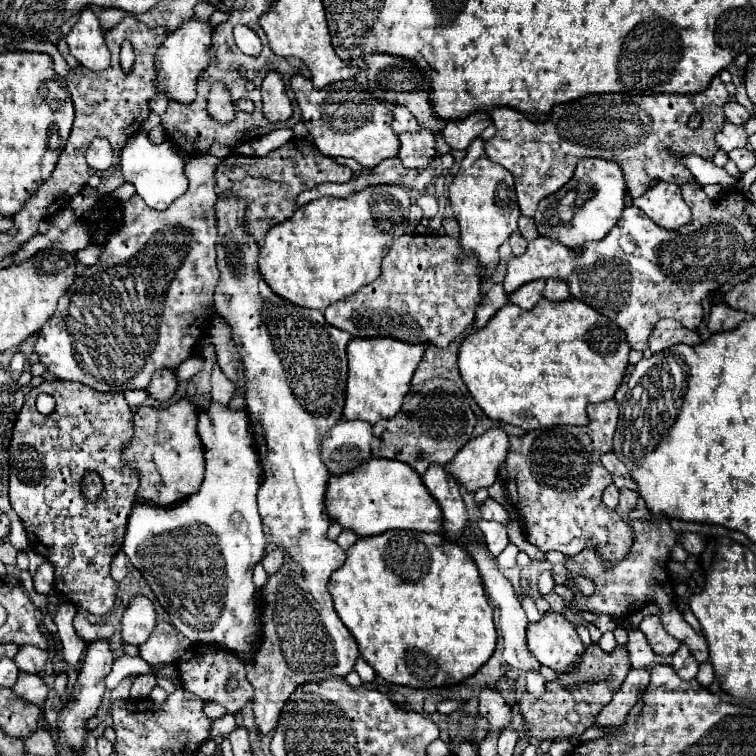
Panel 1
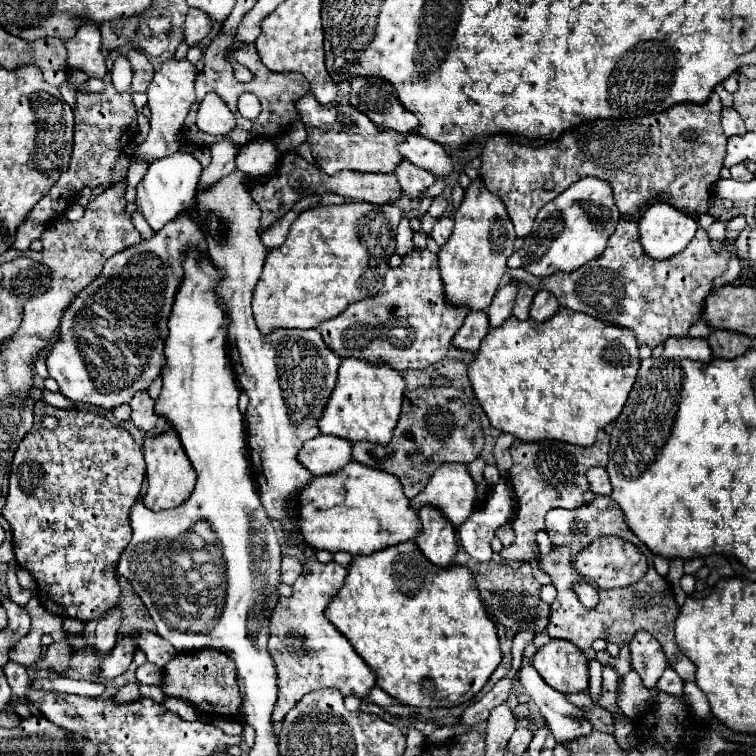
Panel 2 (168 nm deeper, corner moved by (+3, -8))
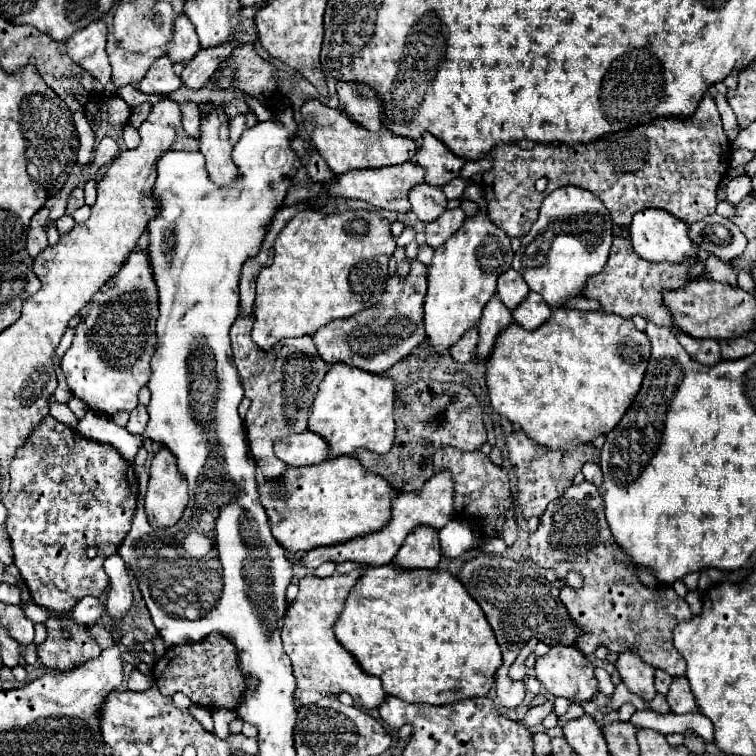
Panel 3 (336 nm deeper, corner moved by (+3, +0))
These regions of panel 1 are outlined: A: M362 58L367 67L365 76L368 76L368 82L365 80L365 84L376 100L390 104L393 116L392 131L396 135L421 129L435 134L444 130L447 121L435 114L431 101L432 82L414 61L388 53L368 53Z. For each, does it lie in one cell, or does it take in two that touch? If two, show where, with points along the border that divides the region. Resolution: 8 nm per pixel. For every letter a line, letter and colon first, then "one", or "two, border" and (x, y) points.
A: two, border (390, 104), (392, 102), (401, 103), (415, 117), (421, 128)

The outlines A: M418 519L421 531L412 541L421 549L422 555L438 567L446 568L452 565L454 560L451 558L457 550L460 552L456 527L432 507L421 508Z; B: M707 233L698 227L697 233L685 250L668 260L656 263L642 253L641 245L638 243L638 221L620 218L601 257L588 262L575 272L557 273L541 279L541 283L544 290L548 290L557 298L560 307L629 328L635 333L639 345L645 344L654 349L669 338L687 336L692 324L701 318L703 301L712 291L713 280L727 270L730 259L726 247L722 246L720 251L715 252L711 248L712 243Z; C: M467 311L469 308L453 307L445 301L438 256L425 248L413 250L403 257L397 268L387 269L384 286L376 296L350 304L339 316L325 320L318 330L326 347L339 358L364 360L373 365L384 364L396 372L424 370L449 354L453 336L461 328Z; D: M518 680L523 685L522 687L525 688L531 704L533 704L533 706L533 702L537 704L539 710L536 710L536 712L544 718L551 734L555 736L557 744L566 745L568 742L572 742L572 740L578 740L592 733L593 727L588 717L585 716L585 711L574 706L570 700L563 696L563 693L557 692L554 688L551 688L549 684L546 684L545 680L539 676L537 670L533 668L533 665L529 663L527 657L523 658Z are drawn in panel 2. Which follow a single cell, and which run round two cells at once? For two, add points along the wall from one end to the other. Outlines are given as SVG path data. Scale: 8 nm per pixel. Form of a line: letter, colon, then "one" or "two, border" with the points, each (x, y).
A: one
B: one
C: one
D: one

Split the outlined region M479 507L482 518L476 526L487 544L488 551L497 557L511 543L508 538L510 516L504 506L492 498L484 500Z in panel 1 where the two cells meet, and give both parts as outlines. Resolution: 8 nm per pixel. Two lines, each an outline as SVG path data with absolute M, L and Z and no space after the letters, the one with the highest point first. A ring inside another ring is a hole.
M488 498L488 500L484 500L479 507L479 512L482 517L481 519L496 521L499 523L510 523L510 516L508 512L506 512L506 510L504 510L504 506L496 502L496 500Z
M480 519L476 524L484 543L487 544L488 551L495 554L496 557L511 543L510 538L508 538L508 525L509 523L499 523L484 519Z

